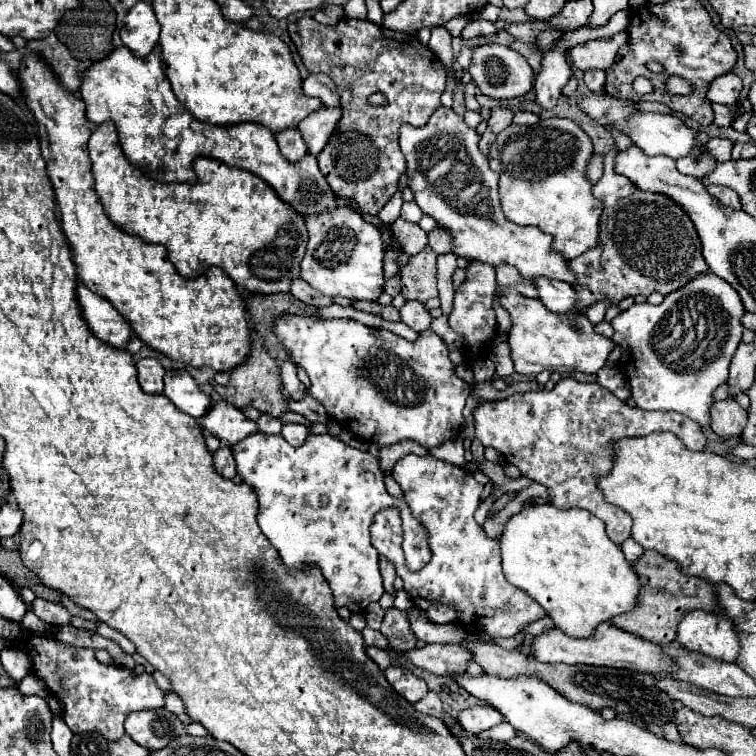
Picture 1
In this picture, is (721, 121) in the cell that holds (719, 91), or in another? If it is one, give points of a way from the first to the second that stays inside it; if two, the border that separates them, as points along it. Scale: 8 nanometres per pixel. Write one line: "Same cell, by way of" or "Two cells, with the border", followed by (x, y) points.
Two cells, with the border (711, 104), (720, 104), (729, 107)

